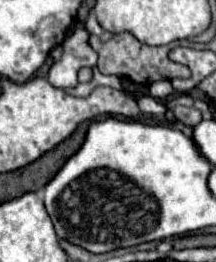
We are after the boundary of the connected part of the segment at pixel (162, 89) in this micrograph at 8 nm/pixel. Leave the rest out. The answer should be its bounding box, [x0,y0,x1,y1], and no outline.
[149,79,173,101]

